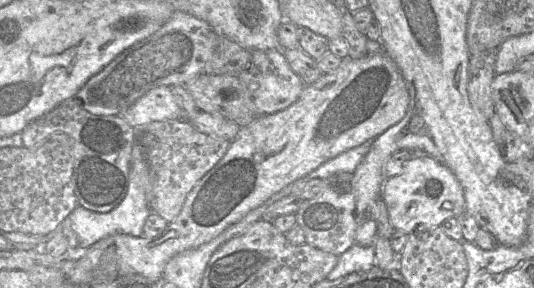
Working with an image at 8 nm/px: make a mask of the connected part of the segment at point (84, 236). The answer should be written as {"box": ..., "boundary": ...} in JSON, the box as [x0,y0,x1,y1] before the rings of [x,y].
{"box":[68,168,151,248],"boundary":[[[131,168],[127,193],[115,208],[106,213],[99,213],[78,205],[68,218],[79,237],[79,247],[89,248],[99,240],[116,233],[124,233],[135,237],[143,235],[144,223],[151,212],[145,190],[141,186],[137,174]]]}

